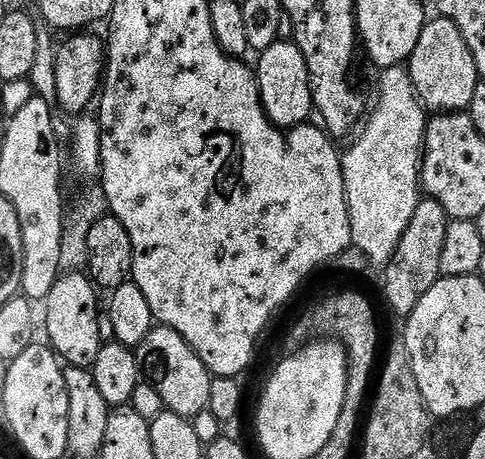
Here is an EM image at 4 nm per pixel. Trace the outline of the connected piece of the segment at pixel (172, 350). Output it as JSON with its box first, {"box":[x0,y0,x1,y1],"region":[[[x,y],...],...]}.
{"box":[134,327,212,418],"region":[[[153,327],[150,335],[142,339],[140,346],[134,350],[136,362],[140,364],[143,380],[152,385],[154,391],[161,396],[165,410],[177,413],[184,418],[194,418],[208,408],[210,403],[210,383],[212,374],[194,355],[194,351],[178,335],[178,331],[163,327]]]}

